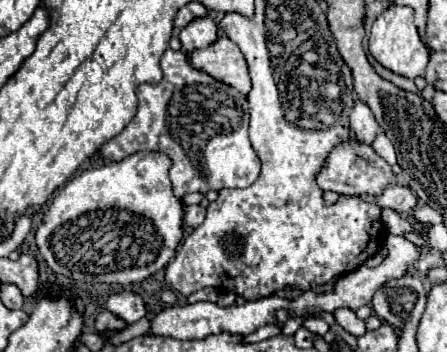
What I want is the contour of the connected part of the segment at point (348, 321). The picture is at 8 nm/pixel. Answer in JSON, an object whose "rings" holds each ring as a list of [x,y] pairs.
{"rings":[[[340,308],[333,313],[336,321],[346,332],[350,332],[352,336],[362,336],[366,332],[362,320],[360,320],[356,313],[349,308]]]}

